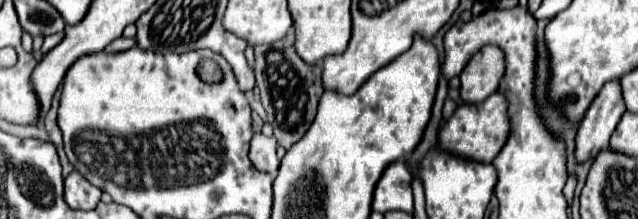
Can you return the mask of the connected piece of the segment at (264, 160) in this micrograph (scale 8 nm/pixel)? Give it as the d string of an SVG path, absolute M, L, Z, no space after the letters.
M255 133L253 139L251 139L249 159L259 171L275 175L277 167L279 167L279 159L275 155L275 149L277 149L275 137L267 137L263 133Z

